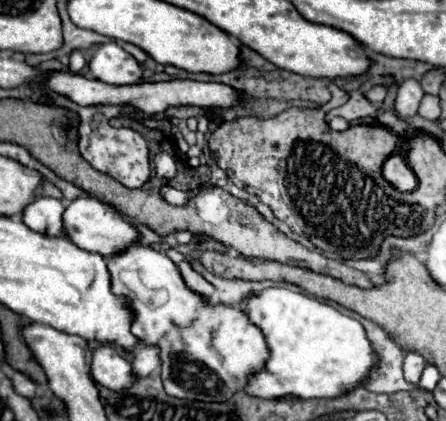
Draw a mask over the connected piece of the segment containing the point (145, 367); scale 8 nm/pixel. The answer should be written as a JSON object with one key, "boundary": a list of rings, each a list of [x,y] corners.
{"boundary":[[[146,345],[136,351],[136,357],[132,361],[132,373],[136,377],[152,375],[160,367],[160,347],[158,345]]]}

